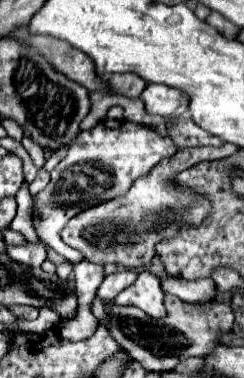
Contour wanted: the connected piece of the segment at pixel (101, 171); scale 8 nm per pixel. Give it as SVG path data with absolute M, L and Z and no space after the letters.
M103 120L95 128L81 132L69 146L67 156L51 172L51 182L33 196L31 218L41 218L41 222L33 226L39 240L51 246L71 264L85 260L81 252L69 248L59 238L59 232L67 224L67 220L71 220L71 216L75 216L77 212L91 208L93 204L101 204L109 198L125 194L131 188L133 180L145 176L149 168L153 168L163 158L173 156L175 152L177 148L169 136L161 138L157 130L129 120Z

